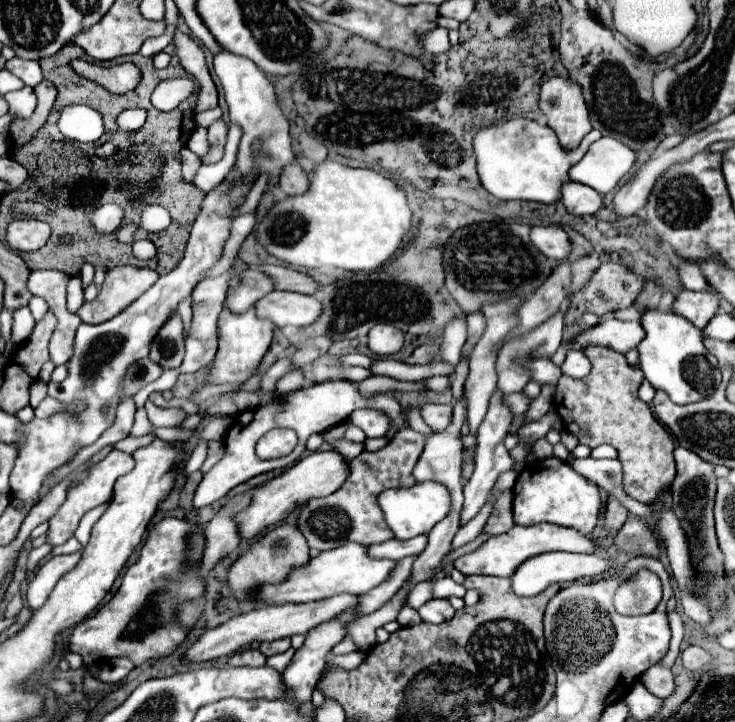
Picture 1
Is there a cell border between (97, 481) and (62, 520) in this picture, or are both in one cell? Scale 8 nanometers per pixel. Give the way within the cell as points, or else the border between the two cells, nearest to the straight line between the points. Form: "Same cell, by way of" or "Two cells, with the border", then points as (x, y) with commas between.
Same cell, by way of (76, 499)

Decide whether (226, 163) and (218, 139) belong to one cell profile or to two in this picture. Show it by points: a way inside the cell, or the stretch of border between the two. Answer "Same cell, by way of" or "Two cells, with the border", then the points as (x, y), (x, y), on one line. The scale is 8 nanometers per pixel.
Two cells, with the border (206, 161), (219, 160), (224, 157), (225, 147), (227, 144), (228, 126)

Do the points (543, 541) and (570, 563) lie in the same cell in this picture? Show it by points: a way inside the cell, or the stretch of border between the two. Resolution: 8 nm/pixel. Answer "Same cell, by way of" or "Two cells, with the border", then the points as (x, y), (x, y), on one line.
Two cells, with the border (511, 577), (516, 568), (523, 564), (523, 561), (540, 554), (548, 552), (598, 554)

